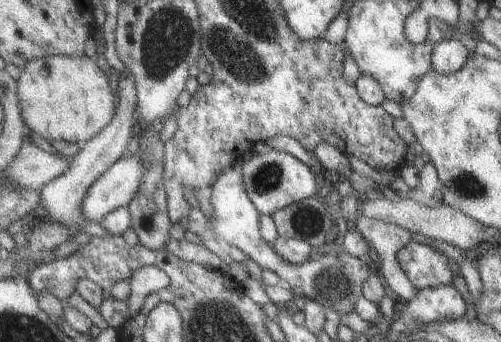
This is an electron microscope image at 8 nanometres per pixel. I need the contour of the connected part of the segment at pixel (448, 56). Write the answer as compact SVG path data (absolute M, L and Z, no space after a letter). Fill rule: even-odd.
M443 38L435 42L430 57L430 69L439 74L455 72L465 64L465 58L471 52L455 38Z

